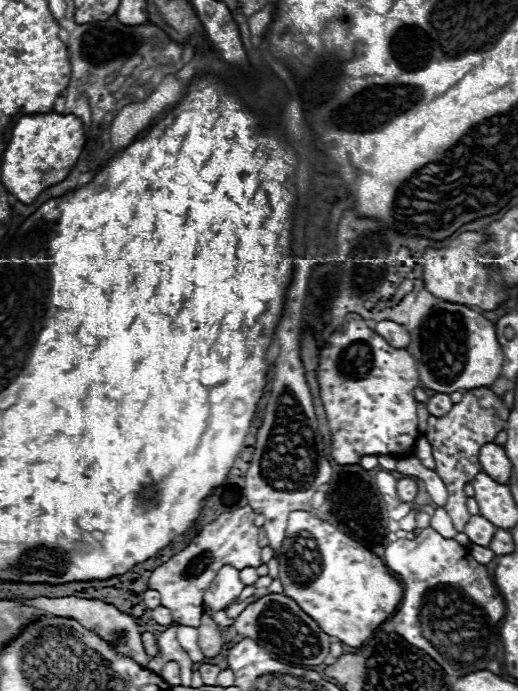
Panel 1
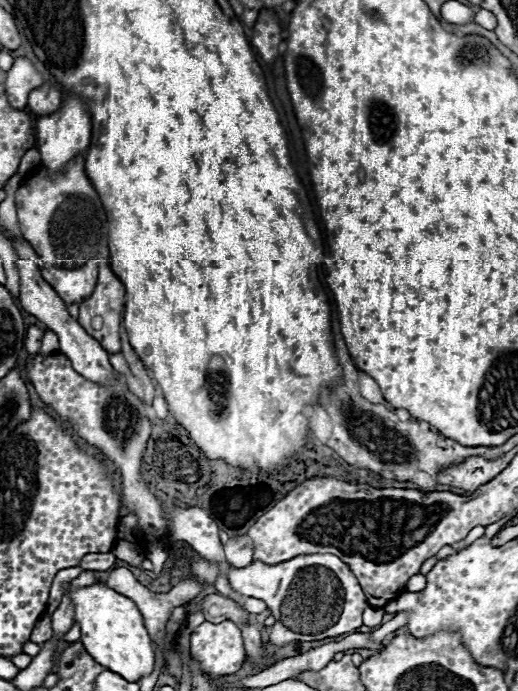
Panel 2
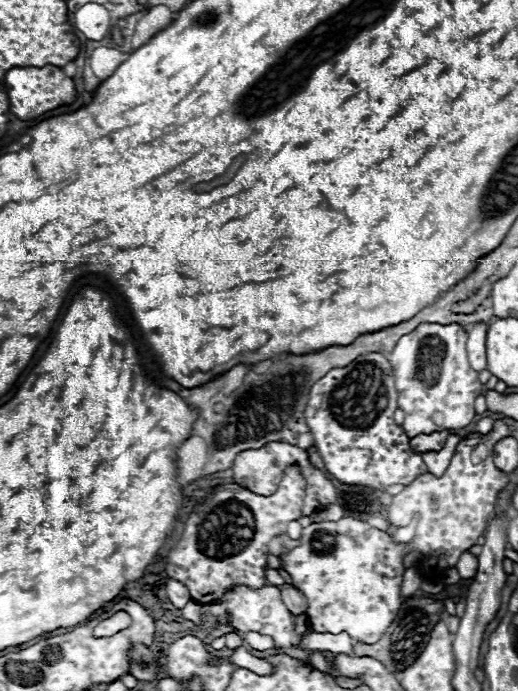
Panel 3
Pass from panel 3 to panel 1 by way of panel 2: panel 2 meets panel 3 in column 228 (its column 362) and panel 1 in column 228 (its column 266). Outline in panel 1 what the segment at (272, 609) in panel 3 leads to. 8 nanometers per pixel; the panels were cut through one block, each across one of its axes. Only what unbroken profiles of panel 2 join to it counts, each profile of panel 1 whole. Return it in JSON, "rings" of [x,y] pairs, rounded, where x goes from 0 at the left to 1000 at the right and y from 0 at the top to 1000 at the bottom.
{"rings":[[[429,819],[402,854],[394,857],[394,877],[405,877],[409,883],[432,883],[440,874],[448,874],[463,857],[471,854],[471,845],[463,839],[463,828],[452,819]]]}

